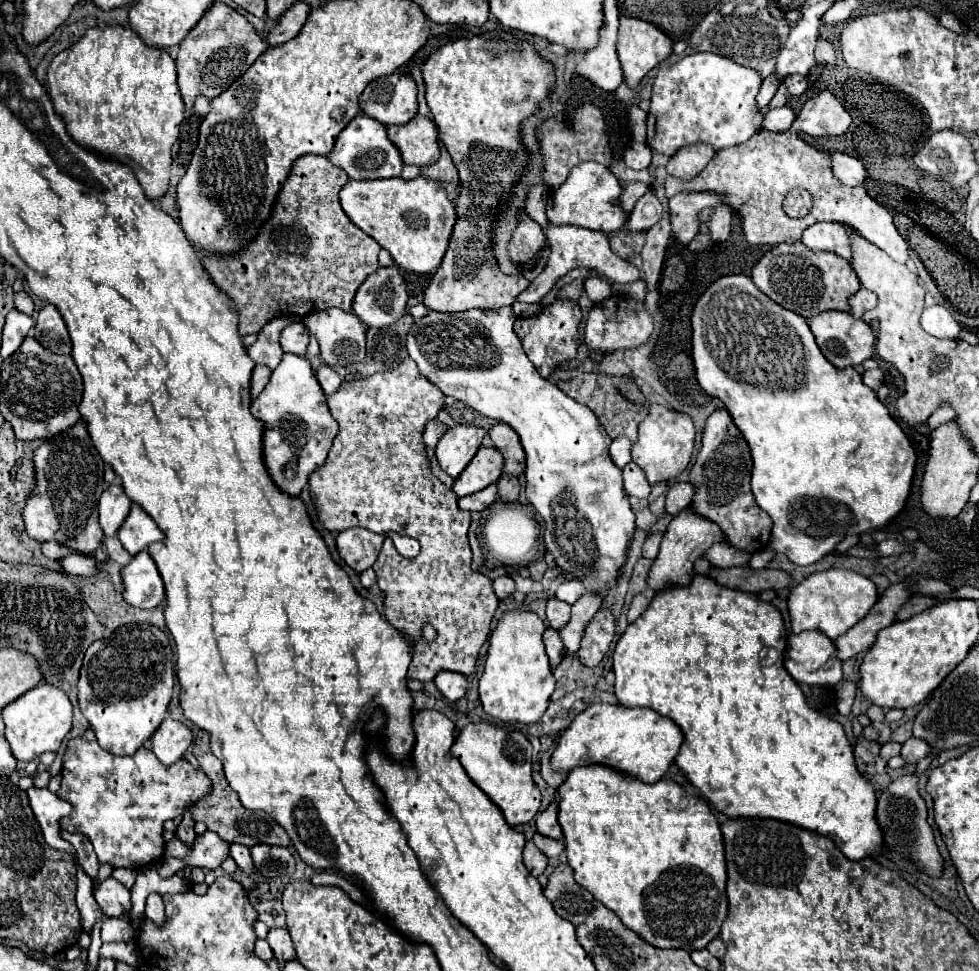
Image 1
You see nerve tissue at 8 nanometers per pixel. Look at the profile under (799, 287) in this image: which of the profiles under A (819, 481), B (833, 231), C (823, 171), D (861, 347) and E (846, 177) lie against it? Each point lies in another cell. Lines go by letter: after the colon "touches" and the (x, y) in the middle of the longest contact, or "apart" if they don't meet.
A: touches (775, 301)
B: touches (826, 251)
C: touches (785, 241)
D: touches (828, 310)
E: apart

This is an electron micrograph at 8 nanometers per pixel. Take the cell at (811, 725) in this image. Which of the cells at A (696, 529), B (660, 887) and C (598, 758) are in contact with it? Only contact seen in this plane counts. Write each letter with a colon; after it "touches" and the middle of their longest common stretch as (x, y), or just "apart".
A: touches (677, 585)
B: touches (704, 799)
C: touches (661, 716)

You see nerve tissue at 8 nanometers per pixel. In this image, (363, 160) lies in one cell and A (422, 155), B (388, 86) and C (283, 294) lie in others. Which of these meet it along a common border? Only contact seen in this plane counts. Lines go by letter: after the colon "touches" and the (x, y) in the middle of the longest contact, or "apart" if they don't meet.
A: touches (394, 145)
B: touches (373, 119)
C: touches (337, 167)

